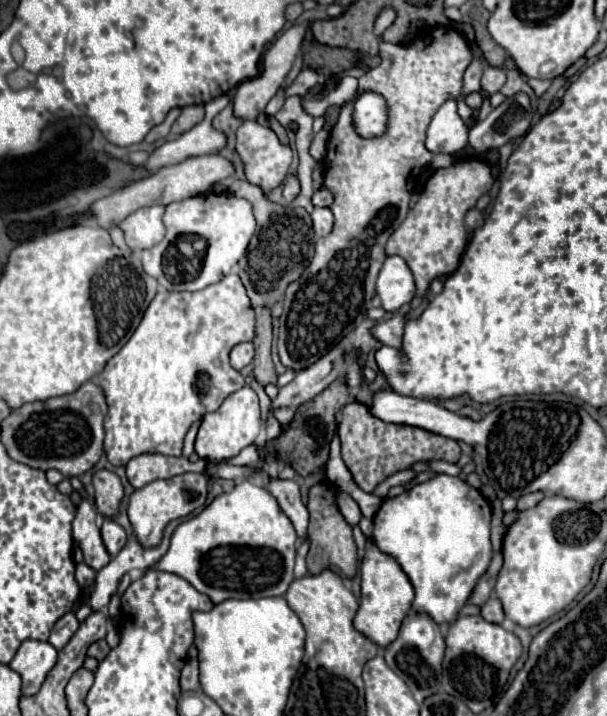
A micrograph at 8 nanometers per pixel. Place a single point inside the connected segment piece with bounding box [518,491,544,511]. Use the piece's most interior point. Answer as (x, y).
(531, 499)

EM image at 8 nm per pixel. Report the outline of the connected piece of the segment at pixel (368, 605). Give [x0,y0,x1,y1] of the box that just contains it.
[354,541,414,649]

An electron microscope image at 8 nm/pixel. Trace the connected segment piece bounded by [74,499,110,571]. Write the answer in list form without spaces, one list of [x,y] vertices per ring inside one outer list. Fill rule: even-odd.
[[[88,499],[78,505],[78,513],[74,519],[74,539],[84,553],[84,563],[94,571],[100,571],[110,561],[110,555],[100,537],[100,529],[96,525],[96,509]]]

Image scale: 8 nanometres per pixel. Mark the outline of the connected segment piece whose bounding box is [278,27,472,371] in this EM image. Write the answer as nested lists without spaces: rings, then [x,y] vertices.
[[[448,27],[430,29],[426,35],[414,39],[410,45],[390,45],[390,43],[382,43],[382,45],[380,45],[380,55],[382,55],[382,63],[380,63],[378,67],[370,69],[368,73],[364,73],[364,75],[360,77],[358,91],[376,91],[376,93],[380,93],[380,95],[386,97],[388,107],[390,107],[390,111],[388,111],[388,115],[390,115],[390,119],[388,119],[388,131],[386,131],[382,137],[378,137],[378,139],[362,139],[362,137],[354,135],[354,133],[352,133],[352,103],[348,103],[348,105],[342,107],[342,113],[340,113],[338,121],[336,121],[336,125],[334,125],[334,129],[332,129],[332,133],[330,133],[328,153],[326,153],[324,185],[330,187],[330,189],[334,191],[334,195],[336,195],[336,199],[334,199],[334,203],[332,203],[332,207],[330,207],[332,213],[334,213],[334,229],[330,231],[330,235],[326,235],[326,237],[322,237],[322,239],[316,241],[316,255],[314,255],[310,267],[302,273],[302,277],[300,277],[298,281],[294,281],[294,283],[286,289],[284,311],[282,311],[282,315],[280,315],[280,327],[278,327],[278,357],[280,357],[282,365],[284,365],[286,369],[292,369],[292,371],[302,371],[302,369],[310,367],[312,363],[316,363],[316,361],[318,361],[320,357],[324,357],[348,331],[356,329],[358,323],[366,317],[366,311],[368,311],[368,307],[370,307],[370,303],[372,303],[372,297],[374,297],[374,291],[376,291],[376,277],[378,277],[378,271],[380,271],[380,267],[382,267],[382,263],[384,263],[384,259],[386,259],[384,245],[386,245],[388,237],[394,233],[394,229],[400,227],[400,223],[404,221],[404,217],[406,217],[406,213],[408,213],[408,203],[410,203],[410,197],[412,197],[412,189],[414,189],[416,177],[418,177],[420,171],[432,161],[432,153],[424,147],[426,129],[428,129],[428,125],[430,125],[430,119],[432,119],[432,115],[438,111],[438,107],[440,107],[444,101],[456,99],[456,97],[460,95],[460,91],[462,91],[462,75],[464,75],[466,67],[468,67],[470,61],[472,61],[472,51],[470,51],[468,41],[466,41],[458,31],[448,29]]]

